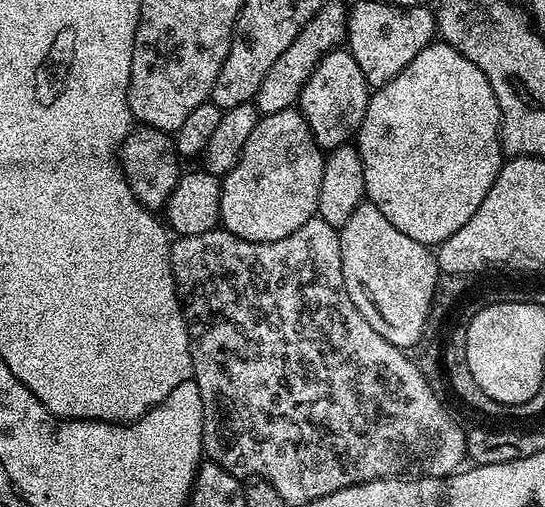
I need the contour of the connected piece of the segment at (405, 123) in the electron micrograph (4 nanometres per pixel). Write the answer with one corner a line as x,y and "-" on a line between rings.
431,42
430,46
425,47
395,79
377,88
370,96
370,104
366,106
366,116
356,132
356,146
364,165
366,199
374,203
376,209
380,209
380,213
384,213
384,217
388,217
388,221
392,221
392,225
400,229
400,233
412,237
412,241
420,241
427,245
443,243
445,239
452,237
452,233
456,233
456,229
460,229
460,225
464,225
464,221
468,221
468,217
472,217
472,213
476,213
476,209
480,209
480,201
488,197
488,189
492,189
492,181
496,181
498,171
504,162
500,138
501,122
502,114
492,93
492,85
488,77
484,77
479,67
472,65
472,61
465,59
459,51
452,49
447,43

